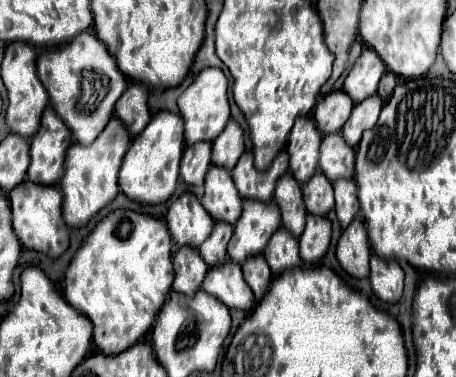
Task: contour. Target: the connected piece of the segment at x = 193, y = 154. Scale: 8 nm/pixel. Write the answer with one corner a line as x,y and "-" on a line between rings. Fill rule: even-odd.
193,144
193,148
185,148
185,152
183,152
179,178
189,186
199,186
199,184
203,184
209,166
211,166
211,144

